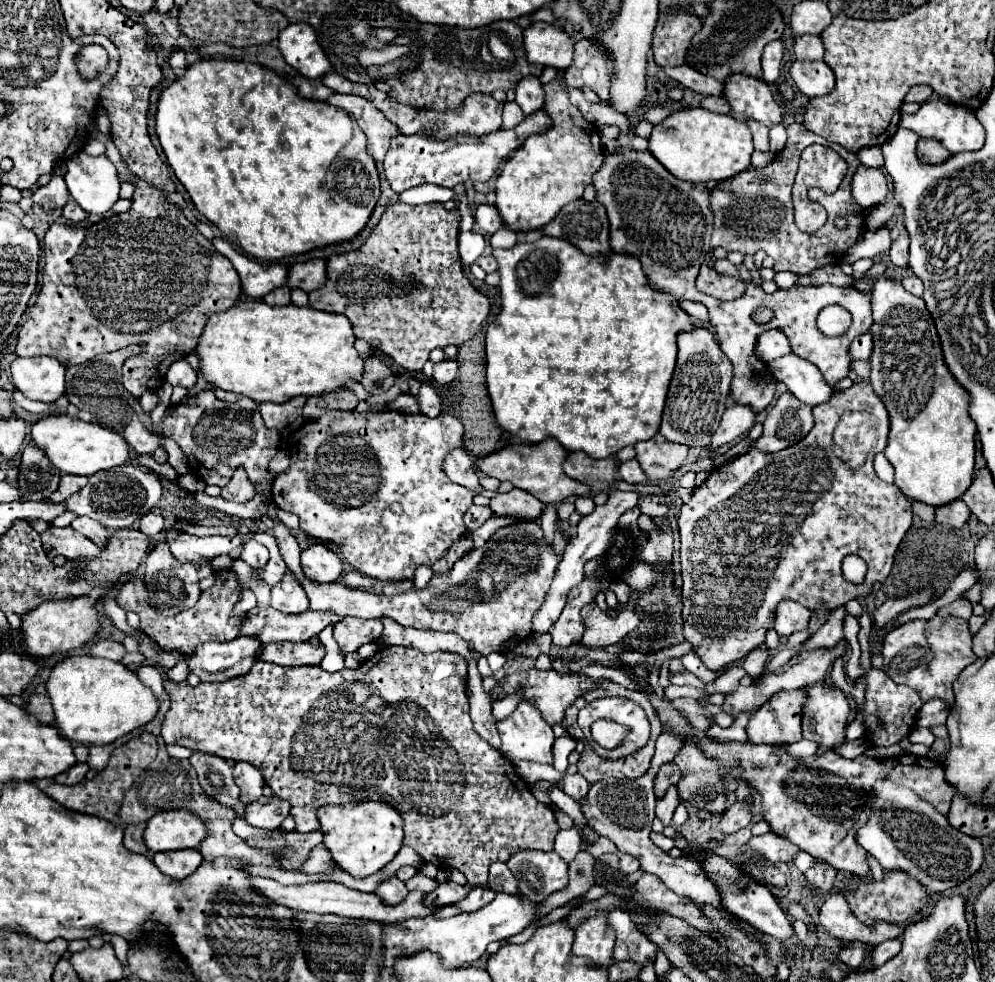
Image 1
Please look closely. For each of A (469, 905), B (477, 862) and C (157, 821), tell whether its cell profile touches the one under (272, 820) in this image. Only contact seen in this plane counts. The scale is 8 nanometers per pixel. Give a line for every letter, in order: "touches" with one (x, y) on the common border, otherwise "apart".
A: apart
B: touches (284, 798)
C: apart

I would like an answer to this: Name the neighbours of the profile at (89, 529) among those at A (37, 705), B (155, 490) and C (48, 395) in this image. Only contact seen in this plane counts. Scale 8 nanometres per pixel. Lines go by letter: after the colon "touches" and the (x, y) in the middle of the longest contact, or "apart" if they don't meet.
A: apart
B: touches (95, 520)
C: apart

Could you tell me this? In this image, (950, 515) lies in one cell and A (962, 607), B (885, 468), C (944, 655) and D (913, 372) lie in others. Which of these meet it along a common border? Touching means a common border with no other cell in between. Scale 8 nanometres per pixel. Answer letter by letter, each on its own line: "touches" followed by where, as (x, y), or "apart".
A: apart
B: apart
C: apart
D: touches (949, 503)

